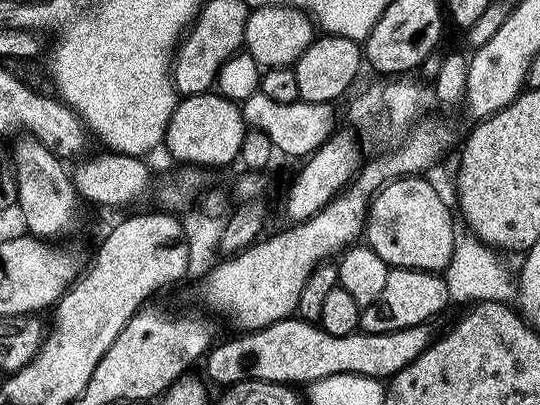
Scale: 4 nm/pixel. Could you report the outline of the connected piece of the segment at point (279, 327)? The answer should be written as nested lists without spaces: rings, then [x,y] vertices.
[[[291,315],[263,329],[239,332],[231,341],[222,341],[219,345],[217,342],[204,358],[204,377],[211,386],[221,387],[238,385],[241,381],[270,381],[273,385],[306,387],[341,373],[389,379],[408,367],[408,363],[416,360],[430,345],[430,327],[423,323],[394,329],[390,333],[355,331],[348,335],[328,335],[321,325]]]

